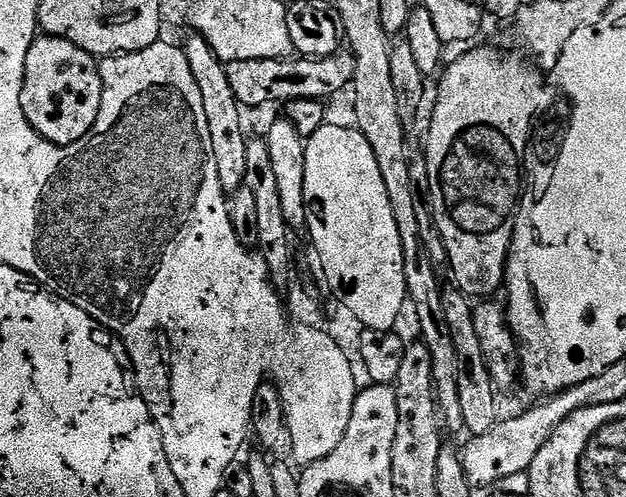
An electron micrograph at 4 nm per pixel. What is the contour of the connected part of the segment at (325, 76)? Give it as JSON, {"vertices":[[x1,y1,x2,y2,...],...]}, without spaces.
{"vertices":[[340,50,331,57,306,58,290,56,271,60,228,61,225,65,227,80,242,107,263,106,269,102,286,104,295,99,327,100,335,92,352,83,356,58,352,51]]}

